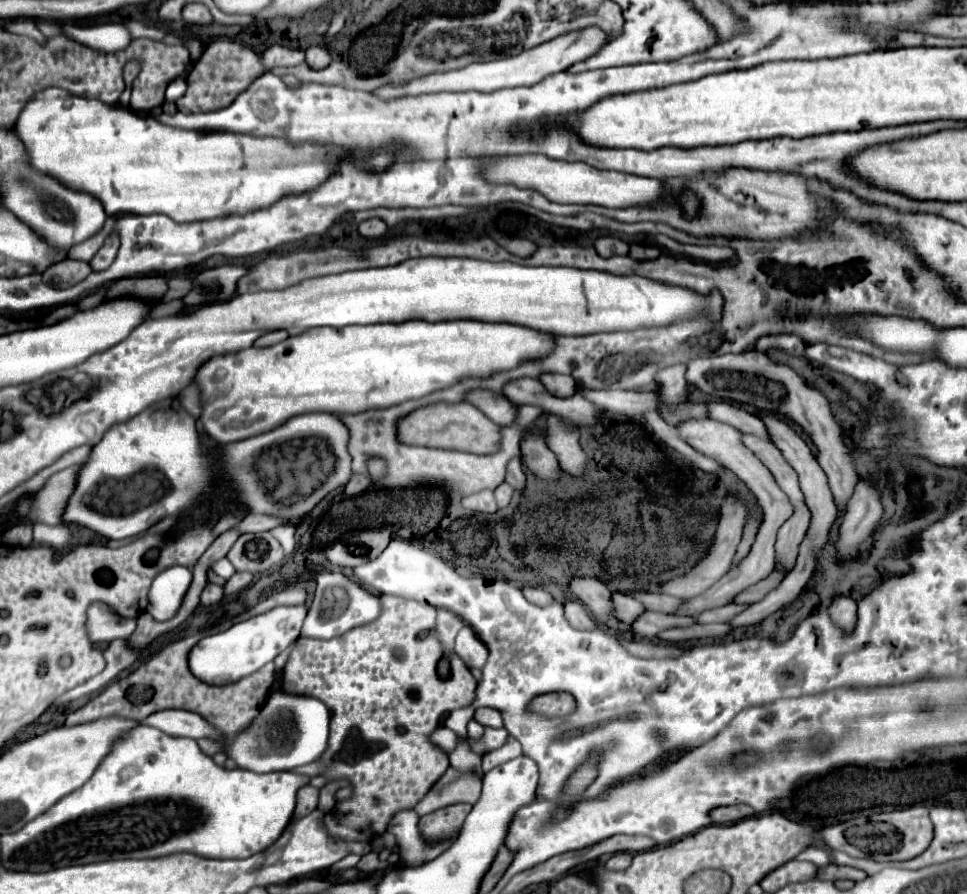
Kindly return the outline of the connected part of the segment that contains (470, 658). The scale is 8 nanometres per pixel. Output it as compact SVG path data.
M464 626L456 636L456 654L460 654L470 670L480 670L480 666L484 666L484 658L488 658L482 642L472 630L468 630L468 626Z

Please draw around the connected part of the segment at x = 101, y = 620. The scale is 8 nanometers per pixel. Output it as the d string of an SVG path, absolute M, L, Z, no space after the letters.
M92 604L92 608L88 610L88 634L92 638L92 642L96 644L108 644L116 638L130 638L134 628L136 628L136 620L128 620L128 618L120 618L114 614L114 610L110 610L104 604Z

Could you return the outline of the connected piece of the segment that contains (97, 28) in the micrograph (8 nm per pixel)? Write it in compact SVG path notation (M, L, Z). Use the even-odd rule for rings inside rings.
M64 22L62 30L70 40L76 40L98 52L118 52L130 44L130 32L123 23L101 22L78 26L74 22Z

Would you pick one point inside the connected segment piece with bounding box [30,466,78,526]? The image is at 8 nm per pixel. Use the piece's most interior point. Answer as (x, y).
(49, 503)

